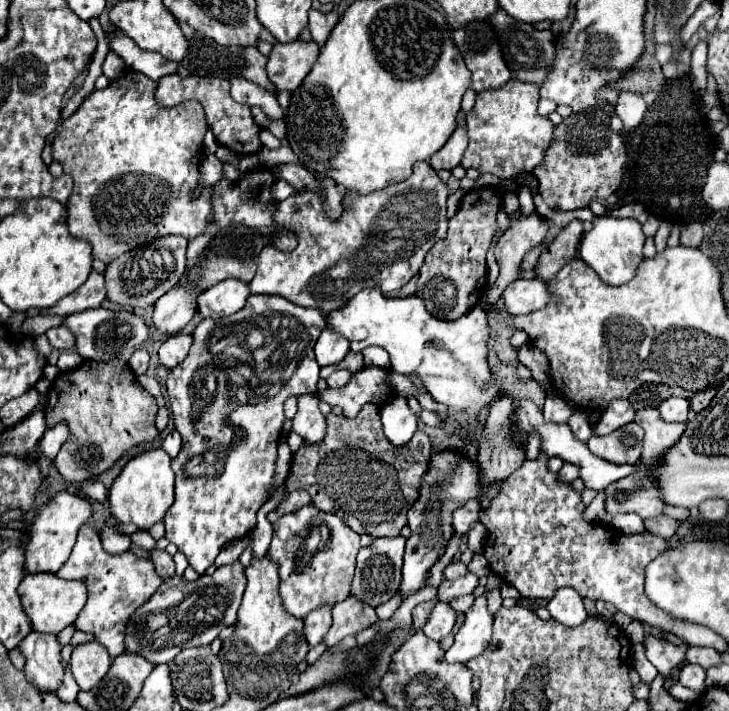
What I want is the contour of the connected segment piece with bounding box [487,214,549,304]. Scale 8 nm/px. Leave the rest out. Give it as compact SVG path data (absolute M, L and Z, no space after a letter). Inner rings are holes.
M531 216L531 218L519 218L505 234L499 238L495 246L495 258L499 264L499 276L493 284L493 288L487 288L487 300L489 304L495 304L497 298L501 298L503 290L509 286L509 282L519 280L521 274L521 262L527 252L543 244L543 238L547 234L547 222L545 218Z

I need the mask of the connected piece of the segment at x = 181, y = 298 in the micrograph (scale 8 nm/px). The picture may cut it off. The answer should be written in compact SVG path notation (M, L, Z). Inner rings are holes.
M175 286L155 302L153 328L161 334L177 334L197 312L197 294Z

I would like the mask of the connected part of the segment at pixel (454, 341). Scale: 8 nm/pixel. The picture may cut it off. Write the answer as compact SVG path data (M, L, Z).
M371 288L371 290L361 290L359 294L355 294L355 298L347 302L347 306L339 310L331 310L327 314L327 328L335 330L337 334L343 334L351 342L353 352L361 352L367 346L381 346L389 352L395 372L417 374L421 382L425 384L427 392L433 396L433 400L449 406L451 416L445 424L441 424L441 428L445 428L447 432L455 432L455 430L461 430L467 434L473 432L477 426L481 408L491 406L493 398L501 394L501 384L497 376L489 372L489 366L487 366L487 338L489 338L487 314L479 306L475 306L469 314L465 314L463 318L455 322L441 322L425 310L425 304L417 296L385 298L381 290Z

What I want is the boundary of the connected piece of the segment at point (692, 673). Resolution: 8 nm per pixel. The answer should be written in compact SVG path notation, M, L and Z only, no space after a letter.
M685 664L681 668L681 674L679 674L679 682L689 688L689 690L695 690L697 694L703 694L707 684L705 684L705 670L697 664Z

